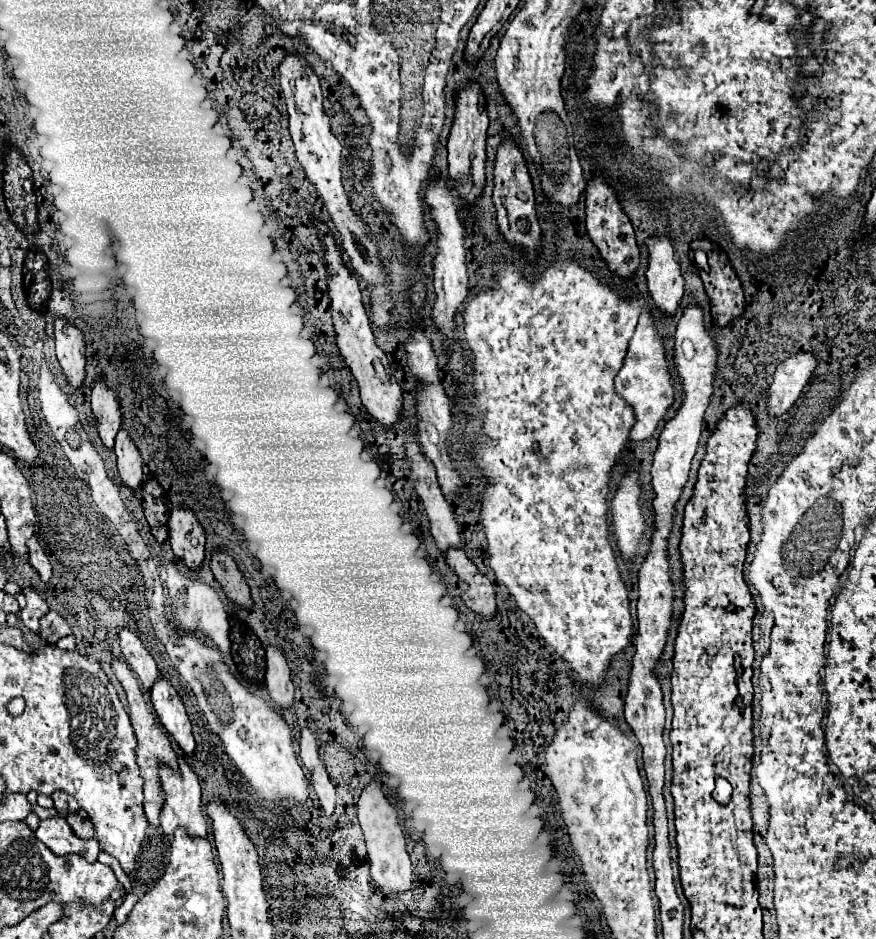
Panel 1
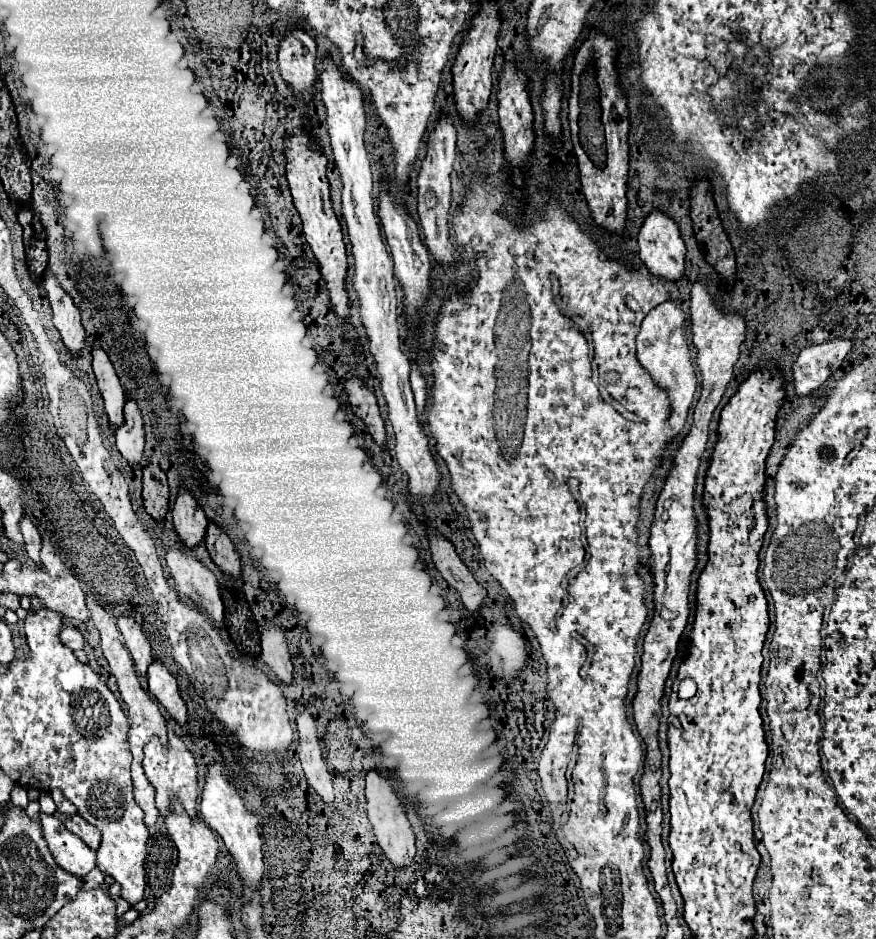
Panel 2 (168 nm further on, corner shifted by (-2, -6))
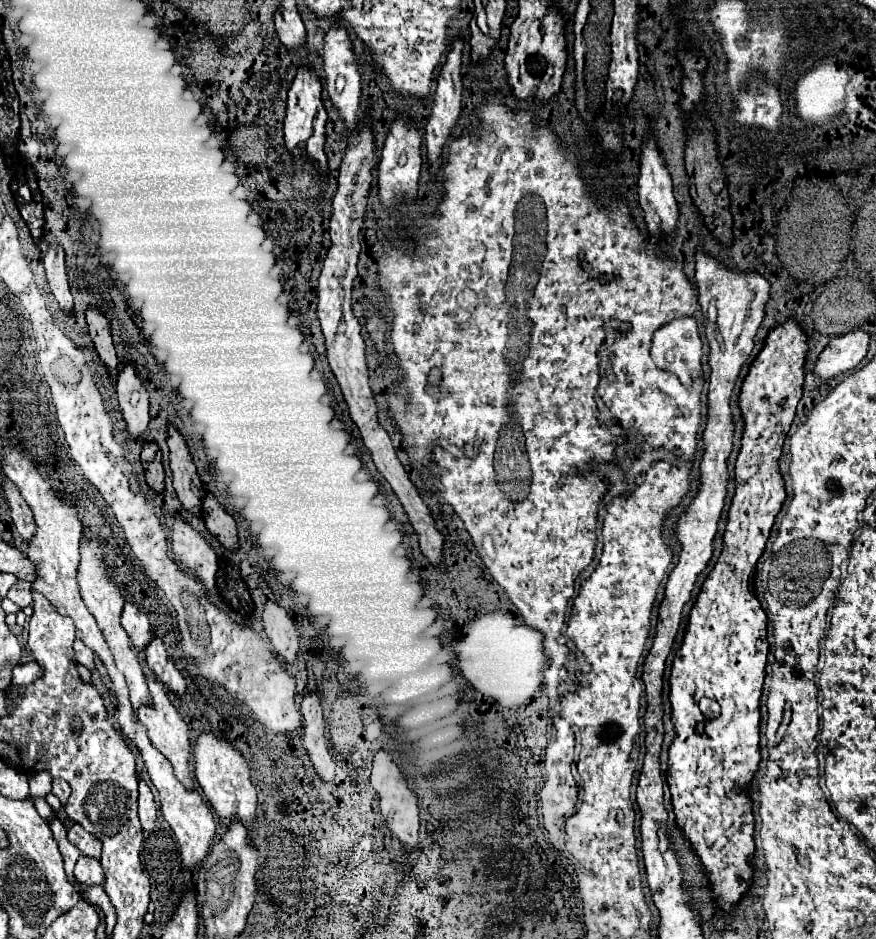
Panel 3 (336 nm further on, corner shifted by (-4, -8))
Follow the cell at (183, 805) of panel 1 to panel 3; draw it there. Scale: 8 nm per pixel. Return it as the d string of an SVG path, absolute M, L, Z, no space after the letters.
M147 676L147 684L149 684L149 692L151 692L153 702L151 702L149 706L141 706L139 712L137 712L137 718L139 718L139 722L147 728L147 734L149 734L151 744L153 744L159 752L163 752L163 756L173 764L177 780L179 780L187 790L193 790L193 780L191 780L191 774L189 774L189 756L191 756L189 728L187 728L187 724L183 722L183 718L179 716L179 712L175 710L175 706L171 704L171 700L167 698L165 686L163 686L161 682L157 682L153 676Z

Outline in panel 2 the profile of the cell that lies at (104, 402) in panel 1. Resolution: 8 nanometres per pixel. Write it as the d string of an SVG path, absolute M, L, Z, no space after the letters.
M93 346L93 370L97 376L97 384L101 390L101 396L105 400L105 412L109 416L109 422L113 428L121 426L123 422L123 406L125 406L125 390L115 374L115 368L105 354L101 346Z

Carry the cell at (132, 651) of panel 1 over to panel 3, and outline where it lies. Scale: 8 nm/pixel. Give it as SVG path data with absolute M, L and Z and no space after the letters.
M127 602L121 614L121 626L133 640L133 646L137 652L143 652L145 646L151 642L151 626L147 626L147 618L141 610L131 610L131 604Z

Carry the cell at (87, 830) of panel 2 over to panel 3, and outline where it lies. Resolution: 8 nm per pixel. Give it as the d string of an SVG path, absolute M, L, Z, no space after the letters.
M73 824L69 828L69 840L85 854L85 856L91 856L91 858L101 858L101 850L103 850L103 844L99 838L95 838L93 834L85 832L81 824Z

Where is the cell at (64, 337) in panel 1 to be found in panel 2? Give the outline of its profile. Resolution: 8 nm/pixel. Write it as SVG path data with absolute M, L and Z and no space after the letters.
M51 270L43 274L43 288L53 308L53 324L57 326L65 346L77 354L85 346L85 330L81 326L79 308L73 304L73 298L61 288Z

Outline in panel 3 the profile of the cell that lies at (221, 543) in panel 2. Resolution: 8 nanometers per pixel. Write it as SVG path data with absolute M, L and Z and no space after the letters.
M207 494L203 500L203 522L223 548L231 552L239 550L235 520L223 510L223 506L215 500L213 494Z

